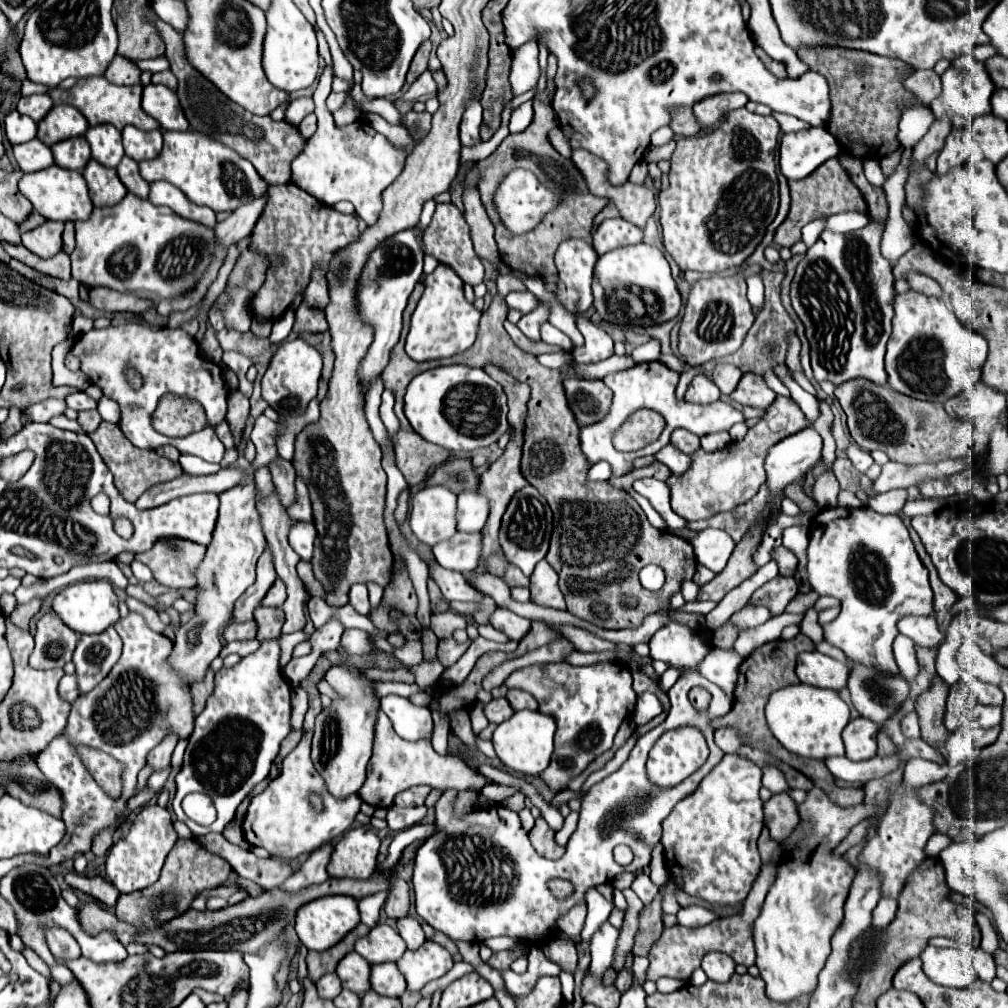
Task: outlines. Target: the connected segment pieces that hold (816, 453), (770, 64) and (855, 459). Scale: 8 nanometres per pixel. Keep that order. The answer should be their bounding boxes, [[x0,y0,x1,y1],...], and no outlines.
[[766,427,822,515],[756,45,786,77],[846,443,874,473]]

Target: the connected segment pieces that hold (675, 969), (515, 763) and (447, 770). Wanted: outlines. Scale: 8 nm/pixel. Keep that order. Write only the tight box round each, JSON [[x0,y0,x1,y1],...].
[[648,863,776,981],[492,711,556,775],[358,711,482,807]]

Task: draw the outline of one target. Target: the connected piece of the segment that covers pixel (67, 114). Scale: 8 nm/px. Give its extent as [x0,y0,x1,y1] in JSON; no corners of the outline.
[38,105,88,145]

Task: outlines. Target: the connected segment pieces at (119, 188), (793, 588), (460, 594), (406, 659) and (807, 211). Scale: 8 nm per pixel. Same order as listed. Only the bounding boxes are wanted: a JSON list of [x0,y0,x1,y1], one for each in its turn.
[[82,159,126,207],[750,577,798,615],[428,563,482,601],[393,640,423,665],[774,157,866,247]]

